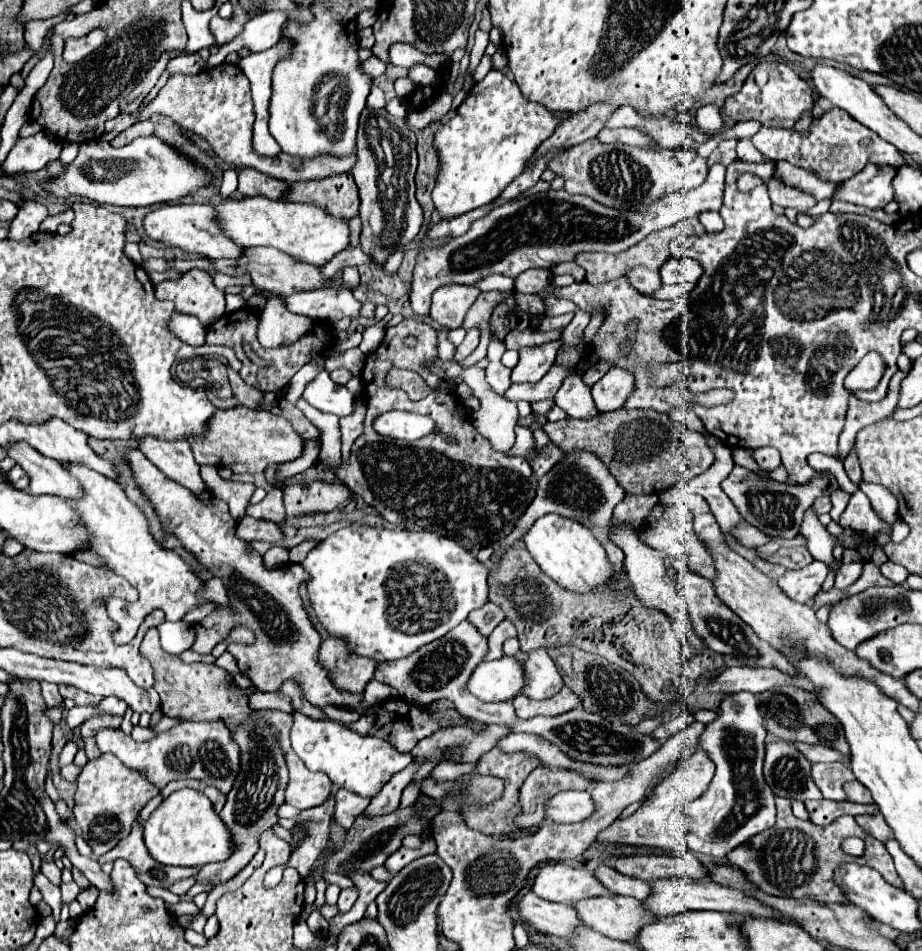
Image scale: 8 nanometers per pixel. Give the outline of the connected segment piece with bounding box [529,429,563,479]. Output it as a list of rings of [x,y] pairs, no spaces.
[[[541,429],[533,431],[533,439],[537,445],[537,451],[529,463],[531,463],[533,475],[537,475],[537,479],[541,479],[541,475],[545,475],[549,471],[549,467],[553,467],[553,463],[557,463],[557,459],[561,459],[563,451],[557,445],[553,445]]]

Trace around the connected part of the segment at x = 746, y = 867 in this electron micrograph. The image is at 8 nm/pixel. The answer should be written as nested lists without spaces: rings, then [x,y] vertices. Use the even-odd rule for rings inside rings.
[[[775,797],[775,803],[777,803],[775,827],[753,835],[749,841],[745,841],[741,847],[735,847],[727,855],[729,863],[743,869],[749,875],[749,879],[757,883],[765,893],[777,897],[795,897],[795,899],[815,897],[821,903],[843,903],[845,895],[839,891],[839,887],[833,881],[833,869],[845,861],[869,865],[877,869],[891,885],[903,887],[903,881],[899,879],[893,867],[893,857],[889,855],[885,845],[865,835],[865,831],[861,831],[861,827],[855,823],[853,817],[843,815],[841,819],[835,819],[835,823],[827,827],[817,827],[815,823],[797,819],[791,811],[789,799]],[[845,837],[861,837],[865,841],[865,853],[861,857],[845,853],[841,849]]]

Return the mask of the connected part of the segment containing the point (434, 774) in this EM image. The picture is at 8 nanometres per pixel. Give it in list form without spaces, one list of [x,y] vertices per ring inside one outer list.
[[[475,761],[475,763],[453,763],[453,765],[451,765],[451,763],[439,763],[439,765],[429,773],[429,777],[427,777],[427,779],[435,781],[435,783],[455,781],[457,777],[471,773],[477,765],[479,765],[477,761]]]

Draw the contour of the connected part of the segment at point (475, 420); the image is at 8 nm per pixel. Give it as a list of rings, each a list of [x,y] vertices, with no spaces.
[[[485,361],[467,367],[463,381],[473,389],[475,397],[481,401],[481,409],[471,413],[469,419],[473,427],[491,443],[499,453],[507,453],[515,443],[515,423],[517,423],[517,405],[497,393],[485,381]]]

